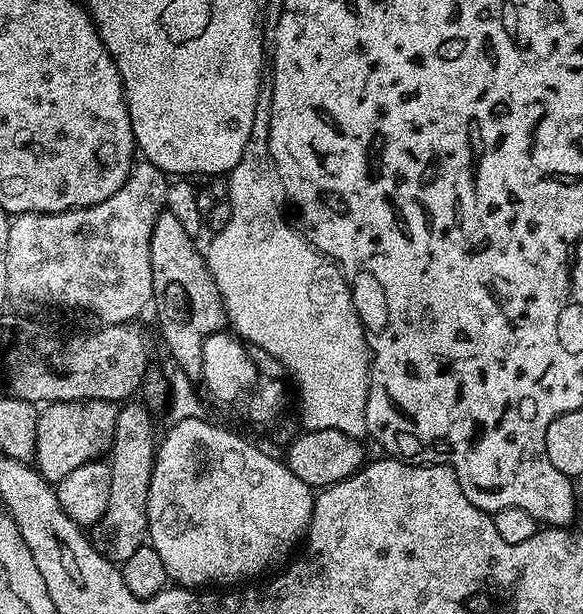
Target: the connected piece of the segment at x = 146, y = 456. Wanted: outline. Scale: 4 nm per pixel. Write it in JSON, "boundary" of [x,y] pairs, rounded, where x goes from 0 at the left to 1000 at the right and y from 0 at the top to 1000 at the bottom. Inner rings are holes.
{"boundary":[[[223,650],[202,664],[197,682],[197,708],[190,743],[185,746],[190,767],[190,813],[184,813],[184,832],[156,858],[156,879],[160,889],[184,912],[206,917],[225,910],[230,897],[250,886],[256,873],[256,847],[252,845],[252,806],[259,793],[259,774],[262,772],[262,746],[269,743],[271,720],[262,718],[262,692],[256,687],[257,674],[240,651]]]}

